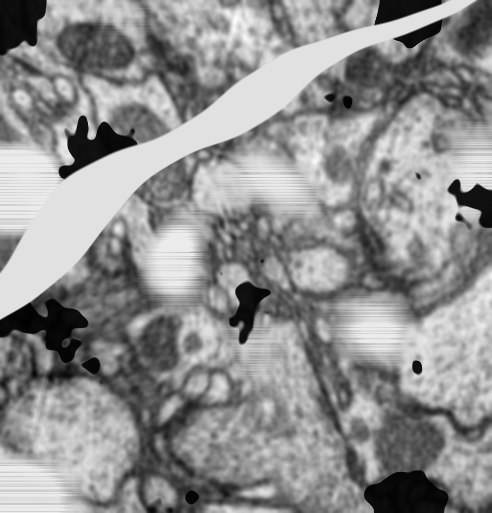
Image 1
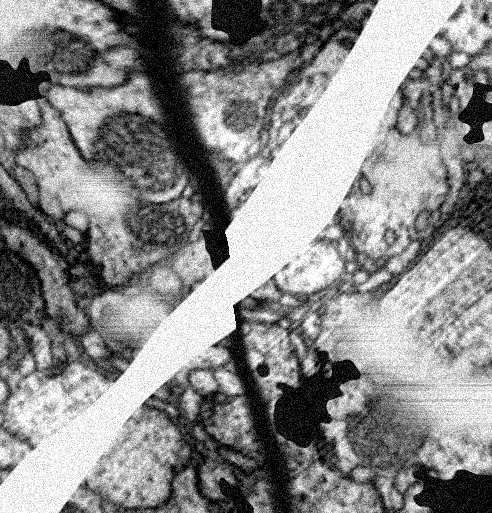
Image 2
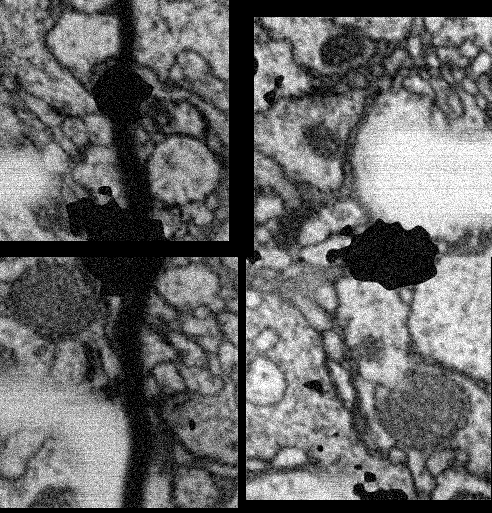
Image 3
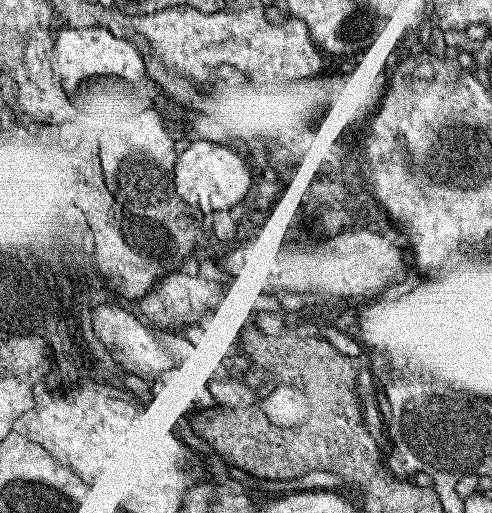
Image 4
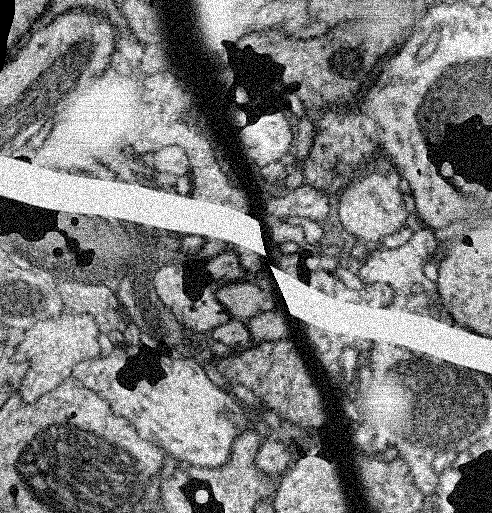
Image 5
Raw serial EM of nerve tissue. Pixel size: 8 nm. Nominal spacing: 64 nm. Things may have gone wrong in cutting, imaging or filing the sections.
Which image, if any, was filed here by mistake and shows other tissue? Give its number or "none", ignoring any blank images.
none

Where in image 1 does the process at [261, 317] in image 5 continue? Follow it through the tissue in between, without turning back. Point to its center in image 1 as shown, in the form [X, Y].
[218, 392]

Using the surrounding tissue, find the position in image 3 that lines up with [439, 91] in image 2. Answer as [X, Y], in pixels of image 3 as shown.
[468, 95]

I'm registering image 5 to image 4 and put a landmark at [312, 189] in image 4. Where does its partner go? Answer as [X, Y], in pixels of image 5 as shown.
[335, 129]

